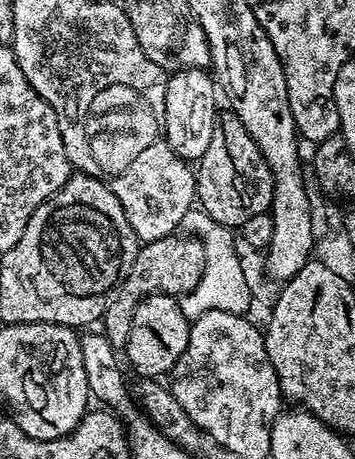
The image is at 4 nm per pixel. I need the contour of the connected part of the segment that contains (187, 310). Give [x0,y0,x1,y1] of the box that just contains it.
[180,208,249,320]

